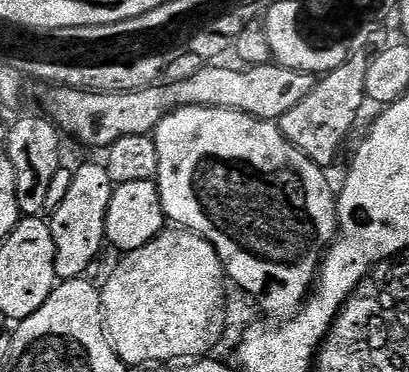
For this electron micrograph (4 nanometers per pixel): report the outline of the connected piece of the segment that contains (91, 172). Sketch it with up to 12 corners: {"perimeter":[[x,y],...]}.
{"perimeter":[[103,162],[73,170],[51,212],[57,280],[89,274],[106,247],[114,184]]}

